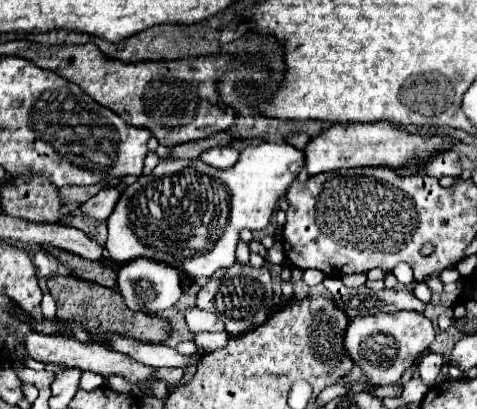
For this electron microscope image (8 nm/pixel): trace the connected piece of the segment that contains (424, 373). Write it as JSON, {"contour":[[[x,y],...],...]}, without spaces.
{"contour":[[[429,352],[429,354],[425,354],[421,358],[421,362],[419,362],[419,376],[421,376],[421,380],[427,386],[435,386],[435,378],[441,372],[441,362],[443,362],[441,354],[433,354],[433,352]]]}

